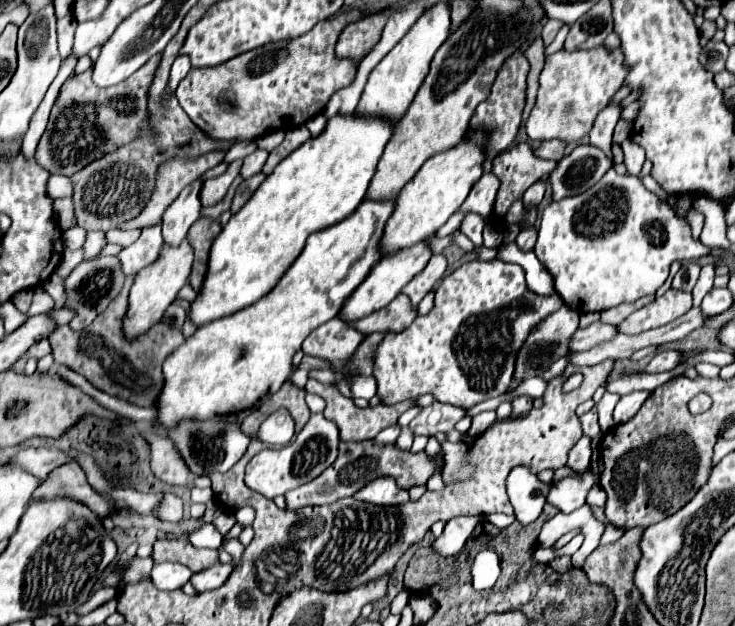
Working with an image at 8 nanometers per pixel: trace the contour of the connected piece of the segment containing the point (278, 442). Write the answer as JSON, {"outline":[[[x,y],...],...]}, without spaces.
{"outline":[[[287,410],[273,412],[259,428],[259,436],[263,442],[271,446],[285,446],[293,438],[293,420]]]}

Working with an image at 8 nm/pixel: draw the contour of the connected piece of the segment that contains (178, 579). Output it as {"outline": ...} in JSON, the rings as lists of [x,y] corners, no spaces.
{"outline":[[[159,562],[151,570],[151,578],[159,590],[181,588],[183,584],[189,582],[191,576],[193,576],[193,572],[187,566],[175,564],[175,562]]]}

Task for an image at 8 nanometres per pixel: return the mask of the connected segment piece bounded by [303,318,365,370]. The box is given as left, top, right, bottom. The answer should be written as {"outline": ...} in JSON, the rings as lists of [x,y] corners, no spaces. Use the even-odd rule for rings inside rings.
{"outline":[[[333,318],[311,332],[311,336],[307,336],[307,340],[303,342],[303,352],[325,358],[339,370],[363,338],[365,336],[359,330],[347,326],[339,318]]]}

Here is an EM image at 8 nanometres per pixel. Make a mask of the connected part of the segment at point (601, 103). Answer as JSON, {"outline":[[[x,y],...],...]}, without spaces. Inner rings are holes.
{"outline":[[[597,46],[593,50],[565,52],[559,50],[545,58],[543,72],[539,76],[539,92],[535,108],[527,120],[527,136],[531,140],[551,140],[561,138],[567,144],[577,144],[583,136],[589,134],[595,116],[603,110],[611,96],[621,88],[627,76],[627,68],[623,66],[623,52],[605,50]]]}

